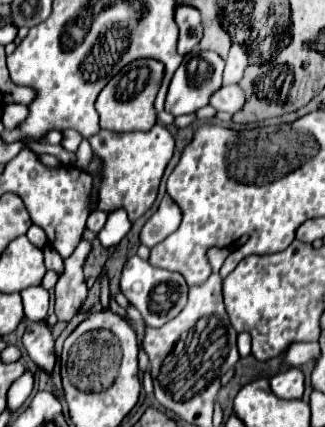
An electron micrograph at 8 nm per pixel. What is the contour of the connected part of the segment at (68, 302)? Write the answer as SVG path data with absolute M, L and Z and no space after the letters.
M81 237L77 249L69 259L65 259L65 273L55 285L55 315L59 321L69 321L87 297L87 285L83 277L83 263L89 255L91 243Z

